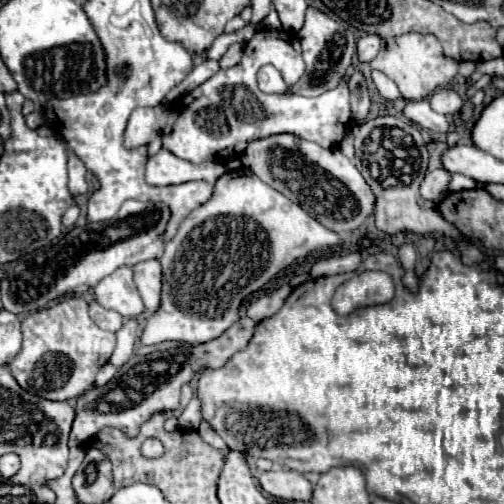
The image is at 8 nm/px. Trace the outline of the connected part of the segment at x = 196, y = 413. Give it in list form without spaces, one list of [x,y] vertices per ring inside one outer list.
[[[193,398],[193,400],[185,406],[185,410],[181,412],[181,416],[179,416],[179,426],[181,426],[181,428],[187,428],[187,430],[197,430],[199,424],[201,424],[201,420],[203,420],[203,416],[201,416],[201,402],[199,402],[197,398]]]

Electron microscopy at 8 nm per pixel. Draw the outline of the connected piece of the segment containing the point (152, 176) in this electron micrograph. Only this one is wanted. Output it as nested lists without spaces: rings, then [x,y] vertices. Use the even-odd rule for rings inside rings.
[[[159,150],[155,156],[147,160],[145,180],[151,186],[183,184],[191,180],[205,180],[209,184],[215,184],[217,178],[221,178],[223,174],[225,170],[217,162],[193,164],[193,162],[185,162],[183,158],[177,158],[169,150]]]

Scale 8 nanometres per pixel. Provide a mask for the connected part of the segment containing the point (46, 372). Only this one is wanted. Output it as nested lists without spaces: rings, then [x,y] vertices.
[[[67,298],[27,314],[21,322],[21,334],[23,346],[7,366],[23,390],[55,402],[71,402],[93,388],[99,368],[115,350],[115,334],[101,330],[89,318],[83,298]]]

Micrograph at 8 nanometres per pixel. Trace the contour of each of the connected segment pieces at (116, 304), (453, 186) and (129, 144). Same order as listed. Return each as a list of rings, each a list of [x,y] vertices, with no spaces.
[[[121,266],[113,274],[105,276],[95,286],[95,300],[125,318],[139,316],[145,310],[141,296],[133,284],[133,270],[129,266]]]
[[[451,174],[451,184],[449,184],[451,192],[469,190],[469,188],[475,188],[475,180],[471,180],[467,176],[461,176],[461,174]]]
[[[153,106],[153,108],[137,108],[129,116],[127,128],[125,128],[125,148],[141,148],[153,142],[167,120],[167,112],[163,106]]]

